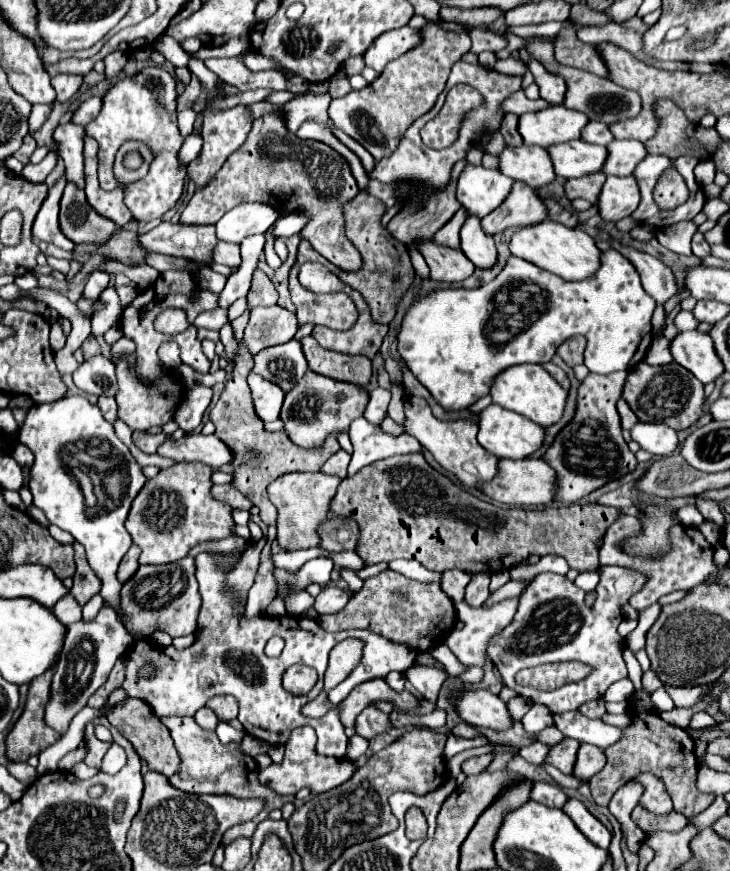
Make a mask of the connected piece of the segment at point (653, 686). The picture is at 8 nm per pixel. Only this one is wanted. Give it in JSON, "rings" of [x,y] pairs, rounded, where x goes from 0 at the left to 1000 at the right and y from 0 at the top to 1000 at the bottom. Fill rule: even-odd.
{"rings":[[[890,767],[890,769],[885,769],[885,774],[879,776],[879,785],[882,785],[882,790],[885,790],[890,797],[907,788],[907,785],[904,785],[904,781],[901,781],[901,776],[893,772],[893,767]]]}

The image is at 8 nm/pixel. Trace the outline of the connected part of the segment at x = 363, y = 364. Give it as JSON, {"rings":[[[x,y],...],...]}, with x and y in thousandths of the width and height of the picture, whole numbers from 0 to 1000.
{"rings":[[[427,385],[415,387],[411,393],[427,427],[458,434],[458,436],[493,441],[493,443],[504,441],[510,432],[510,423],[501,409],[471,409],[466,404],[449,404],[436,397]]]}

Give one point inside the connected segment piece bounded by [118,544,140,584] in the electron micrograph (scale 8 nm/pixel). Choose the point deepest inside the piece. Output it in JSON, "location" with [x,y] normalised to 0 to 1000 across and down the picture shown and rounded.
{"location":[175,650]}

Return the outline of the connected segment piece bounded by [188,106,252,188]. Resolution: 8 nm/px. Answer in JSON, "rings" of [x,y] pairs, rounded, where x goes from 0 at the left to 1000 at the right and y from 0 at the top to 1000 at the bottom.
{"rings":[[[323,122],[323,124],[310,126],[310,129],[285,131],[279,138],[279,152],[277,152],[279,168],[277,168],[274,179],[268,184],[263,184],[263,188],[258,188],[258,204],[266,207],[271,216],[285,211],[285,207],[304,193],[310,181],[334,165],[342,147],[345,147],[345,135],[342,135],[337,122]]]}

